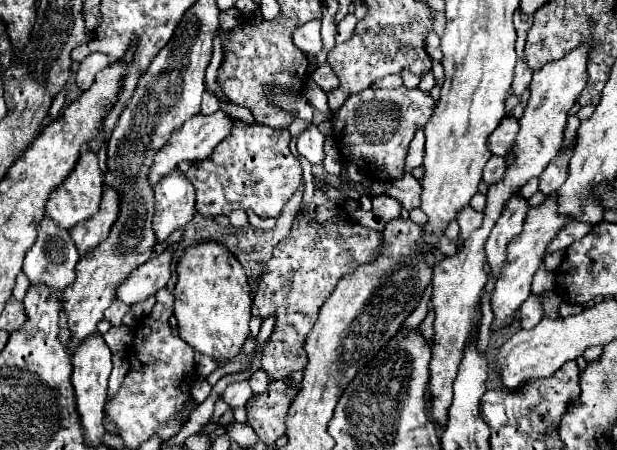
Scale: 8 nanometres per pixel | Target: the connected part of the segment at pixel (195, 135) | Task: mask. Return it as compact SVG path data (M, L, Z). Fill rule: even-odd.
M215 111L211 115L195 115L195 117L191 117L191 121L185 121L179 129L175 129L175 133L171 133L169 143L155 155L155 161L149 171L149 183L155 185L163 175L173 171L181 161L201 161L201 159L209 157L213 153L213 149L219 145L219 141L223 141L225 137L231 135L233 121L235 119L225 111Z

